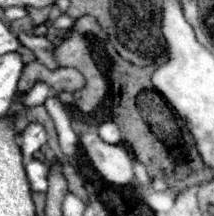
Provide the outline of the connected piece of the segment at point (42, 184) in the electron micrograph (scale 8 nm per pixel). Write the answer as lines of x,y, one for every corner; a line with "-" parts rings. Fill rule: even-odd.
30,160
26,164
26,174
34,192
46,192
48,188
48,166
40,160

